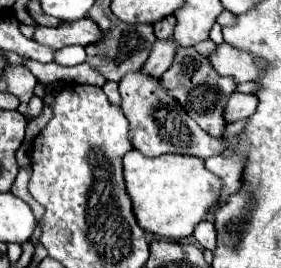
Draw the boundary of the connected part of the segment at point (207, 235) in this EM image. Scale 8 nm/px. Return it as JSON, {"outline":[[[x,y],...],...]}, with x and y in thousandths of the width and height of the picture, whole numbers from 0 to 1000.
{"outline":[[[715,828],[701,851],[694,851],[694,866],[687,866],[687,881],[701,888],[701,903],[722,918],[722,925],[737,925],[737,933],[765,933],[765,843],[758,843],[758,828]]]}

